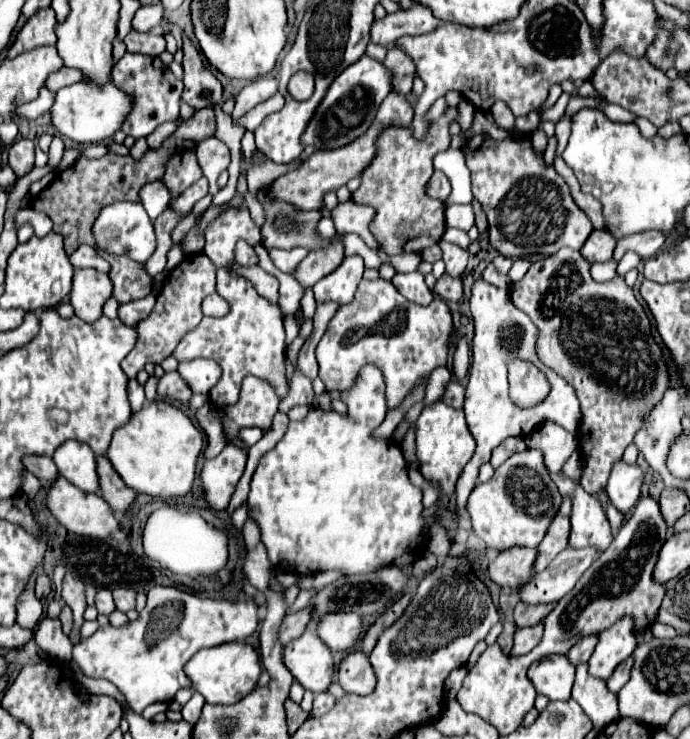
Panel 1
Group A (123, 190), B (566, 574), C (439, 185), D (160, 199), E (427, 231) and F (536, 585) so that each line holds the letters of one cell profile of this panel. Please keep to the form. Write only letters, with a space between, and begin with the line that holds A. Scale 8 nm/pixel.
A
B F
C
D
E

